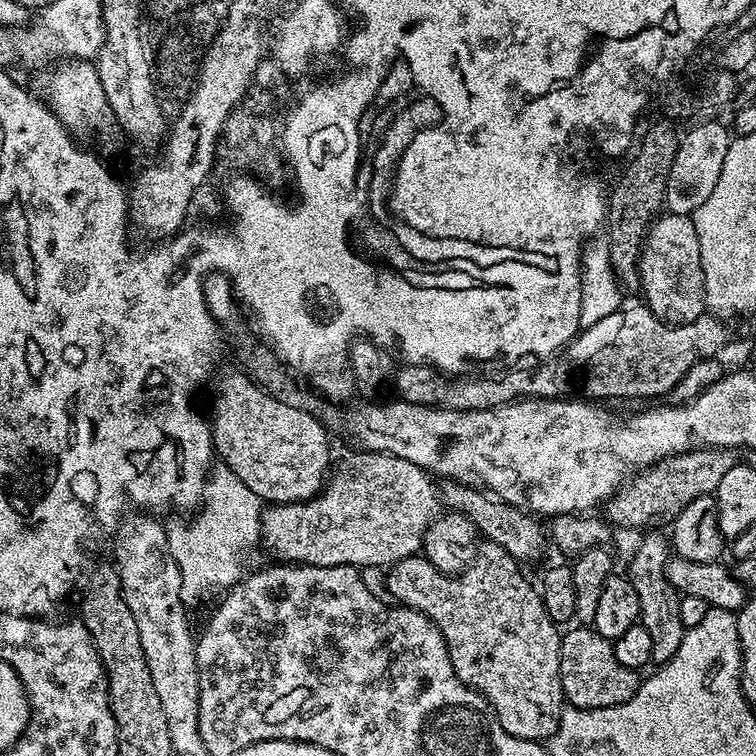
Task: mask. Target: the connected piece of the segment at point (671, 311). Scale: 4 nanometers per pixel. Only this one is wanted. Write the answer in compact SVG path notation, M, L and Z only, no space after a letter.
M667 213L653 221L641 248L639 285L645 305L664 323L689 324L705 313L701 246L691 217Z

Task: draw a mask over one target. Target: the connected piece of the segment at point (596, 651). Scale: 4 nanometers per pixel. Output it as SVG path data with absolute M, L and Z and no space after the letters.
M572 626L560 637L560 677L562 678L562 690L565 701L571 707L585 708L586 710L598 710L624 704L640 689L642 676L639 671L630 666L622 666L618 662L618 654L614 654L613 641L602 638L596 629L591 626Z

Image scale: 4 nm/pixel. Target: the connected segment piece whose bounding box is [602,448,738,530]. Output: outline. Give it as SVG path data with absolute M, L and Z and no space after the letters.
M693 448L690 452L679 452L676 456L651 464L639 474L633 475L620 491L608 499L602 512L609 525L620 528L648 530L660 523L671 522L694 498L715 493L718 482L738 462L731 451L722 448Z

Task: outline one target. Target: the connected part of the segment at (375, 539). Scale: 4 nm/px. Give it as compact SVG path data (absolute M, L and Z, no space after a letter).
M382 452L352 455L356 456L350 457L348 464L342 465L337 472L335 469L311 500L300 500L297 504L273 504L263 509L262 544L277 556L277 561L323 568L383 569L421 551L426 530L442 512L437 481L424 469L414 466L414 462L406 462L406 458L385 456Z

